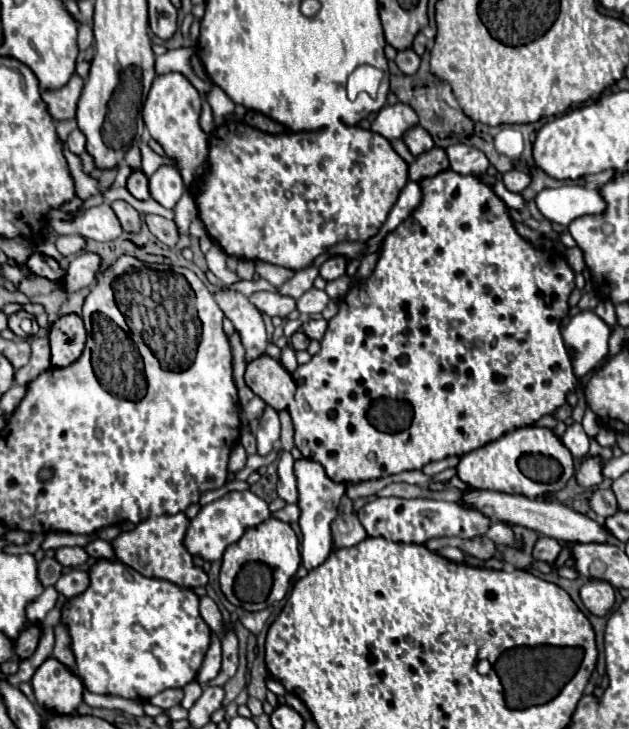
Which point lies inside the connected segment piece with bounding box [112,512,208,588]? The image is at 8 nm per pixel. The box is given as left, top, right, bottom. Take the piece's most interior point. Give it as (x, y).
(156, 549)

